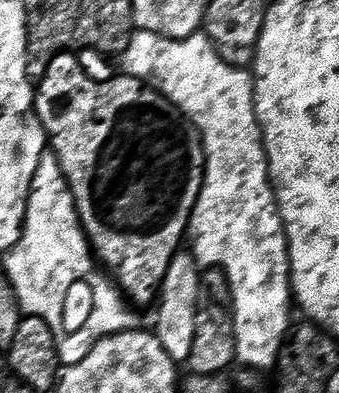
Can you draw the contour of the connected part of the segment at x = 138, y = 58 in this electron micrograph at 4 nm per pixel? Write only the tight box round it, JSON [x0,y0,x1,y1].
[121,30,292,366]

